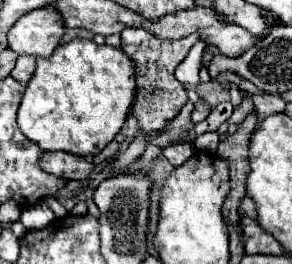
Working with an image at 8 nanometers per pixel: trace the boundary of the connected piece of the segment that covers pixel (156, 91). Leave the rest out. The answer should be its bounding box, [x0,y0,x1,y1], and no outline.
[122,28,198,134]

